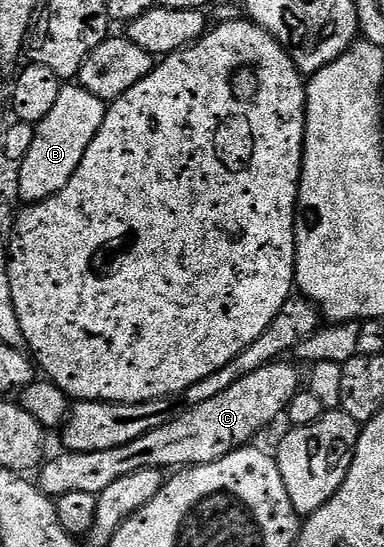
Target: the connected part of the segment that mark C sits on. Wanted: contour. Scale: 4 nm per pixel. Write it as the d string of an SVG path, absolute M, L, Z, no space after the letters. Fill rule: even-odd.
M273 362L271 364L264 364L258 370L254 370L250 374L246 374L242 378L238 378L238 382L234 382L234 386L229 386L227 390L222 390L222 394L217 394L215 398L209 398L207 402L202 402L198 406L194 406L194 410L186 410L186 414L182 414L179 418L174 418L174 422L170 422L166 426L162 426L159 430L150 430L150 434L142 434L142 438L134 438L134 442L126 442L126 446L114 446L114 450L94 450L93 452L69 452L67 450L61 451L61 456L56 456L45 459L42 467L39 469L38 486L48 496L59 498L66 494L94 494L99 496L102 490L106 490L106 486L110 486L113 482L118 482L118 478L126 478L126 474L134 474L134 470L146 470L147 468L159 468L161 470L179 470L187 468L193 464L209 464L210 462L218 462L222 458L226 458L226 454L230 454L236 448L242 448L253 443L252 440L259 434L263 428L268 428L276 419L283 417L288 411L288 404L294 398L294 394L301 391L302 384L300 384L300 372L295 368L297 365L284 364L285 362Z

